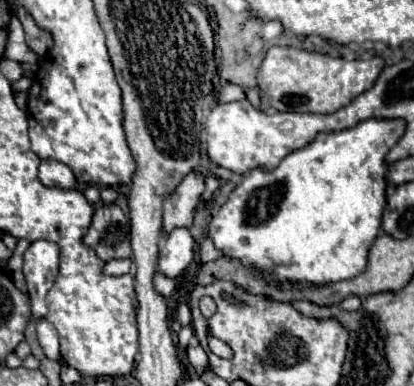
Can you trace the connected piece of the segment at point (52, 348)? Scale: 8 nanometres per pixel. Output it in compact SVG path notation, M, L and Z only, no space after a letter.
M39 319L39 323L37 323L37 339L39 339L39 345L41 345L47 359L61 361L59 337L55 333L55 327L47 319Z

